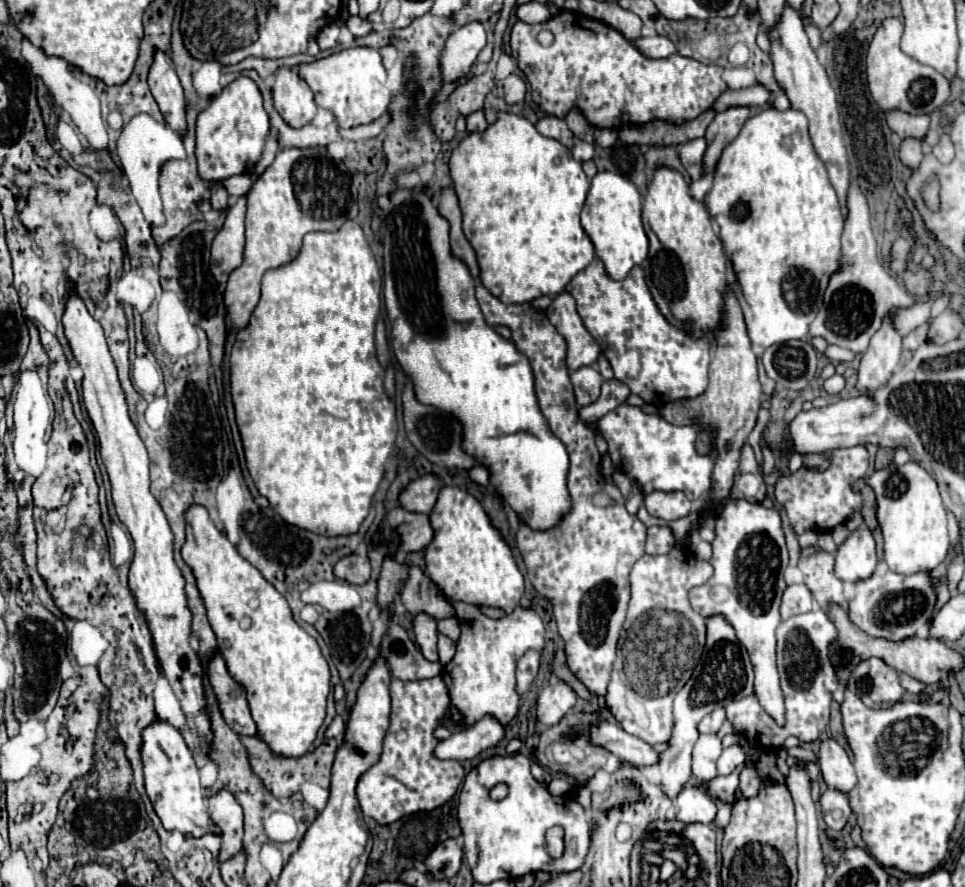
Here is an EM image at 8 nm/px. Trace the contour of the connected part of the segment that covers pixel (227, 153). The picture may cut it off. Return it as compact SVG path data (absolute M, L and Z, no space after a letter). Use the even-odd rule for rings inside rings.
M238 77L222 89L218 97L198 115L196 121L196 161L198 175L212 183L224 181L230 175L250 173L264 151L266 137L270 133L268 115L262 107L262 95L256 83L248 77Z

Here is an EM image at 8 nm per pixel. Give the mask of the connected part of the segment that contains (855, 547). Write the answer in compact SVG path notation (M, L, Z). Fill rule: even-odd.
M858 527L838 547L836 553L836 577L840 581L856 583L868 579L876 569L876 543L868 527Z

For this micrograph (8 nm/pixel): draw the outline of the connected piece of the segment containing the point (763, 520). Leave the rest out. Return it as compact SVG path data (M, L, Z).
M730 499L716 515L712 559L714 575L700 587L690 589L688 599L696 613L704 619L710 615L724 615L734 627L738 641L746 647L754 665L754 693L764 709L782 723L784 697L780 691L776 669L776 627L780 625L780 599L786 589L782 569L788 565L786 541L776 509L766 509L760 503L748 503L744 499Z

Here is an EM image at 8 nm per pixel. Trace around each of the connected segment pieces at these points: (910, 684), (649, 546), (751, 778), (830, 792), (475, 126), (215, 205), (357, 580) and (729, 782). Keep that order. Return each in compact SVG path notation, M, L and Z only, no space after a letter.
M902 673L902 685L904 685L904 687L908 689L908 693L912 693L912 695L920 695L920 693L926 691L926 683L922 683L922 681L906 675L906 673Z
M650 527L648 539L646 539L646 553L648 555L660 555L668 553L676 545L676 539L668 527Z
M742 771L740 773L740 793L742 797L754 797L758 795L758 789L762 785L762 779L756 777L756 771Z
M826 789L818 803L820 803L820 811L826 827L830 831L840 831L852 813L848 805L848 795L842 795L840 791L834 791L834 789Z
M474 111L474 113L466 115L466 129L468 129L468 133L472 133L472 131L484 131L486 127L488 127L488 123L486 123L482 111Z
M222 183L210 185L210 205L214 211L224 211L228 207L228 193L222 187Z
M346 555L334 565L334 575L352 585L364 585L370 579L370 561L360 555Z
M734 771L726 777L718 775L710 781L702 781L702 787L708 791L708 795L712 799L718 799L722 803L734 803L736 801L736 791L738 791L738 773L740 771Z

